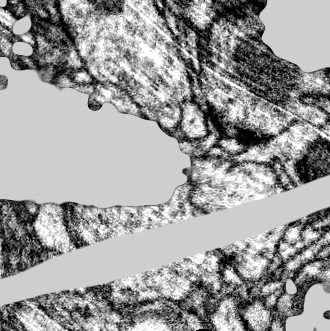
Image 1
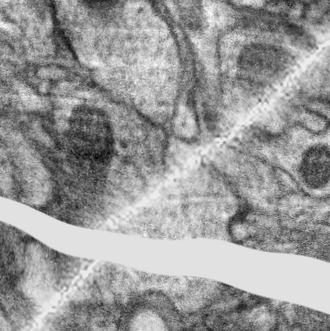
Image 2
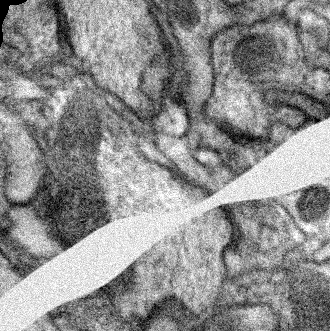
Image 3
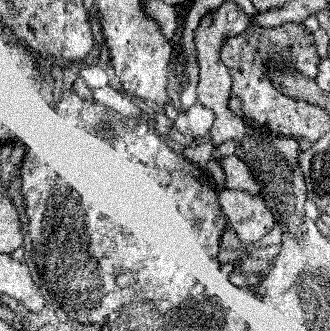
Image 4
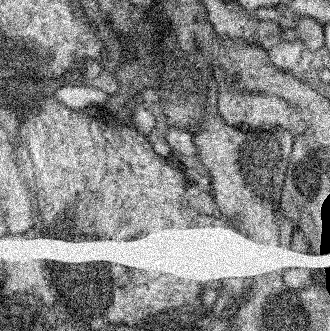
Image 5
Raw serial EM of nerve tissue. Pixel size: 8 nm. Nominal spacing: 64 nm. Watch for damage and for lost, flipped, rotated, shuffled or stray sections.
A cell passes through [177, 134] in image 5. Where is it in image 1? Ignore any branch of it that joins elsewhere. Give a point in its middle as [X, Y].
[194, 120]

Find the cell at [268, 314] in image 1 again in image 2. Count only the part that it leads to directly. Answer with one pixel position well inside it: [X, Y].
[258, 322]

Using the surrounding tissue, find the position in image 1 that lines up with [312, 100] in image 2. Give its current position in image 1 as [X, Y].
[306, 93]

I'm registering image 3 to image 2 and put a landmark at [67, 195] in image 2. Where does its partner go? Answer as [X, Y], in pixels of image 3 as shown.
[58, 181]

